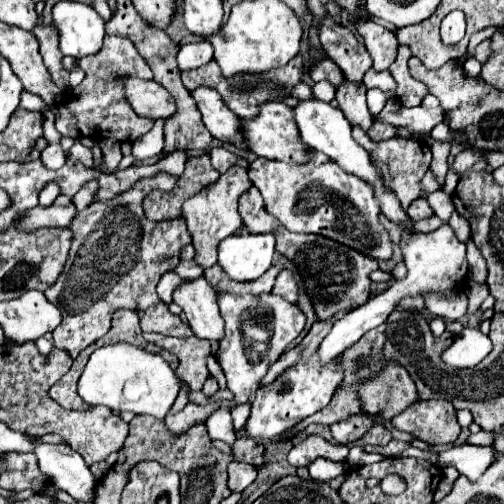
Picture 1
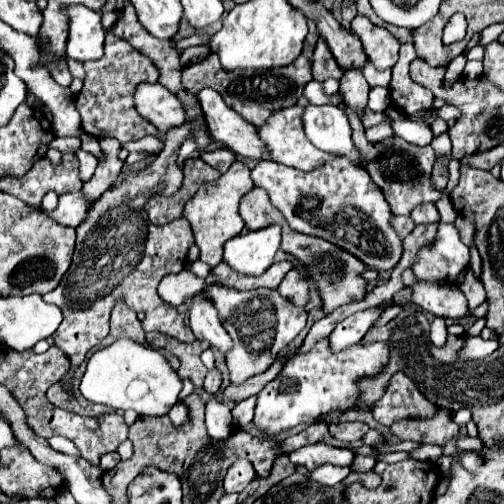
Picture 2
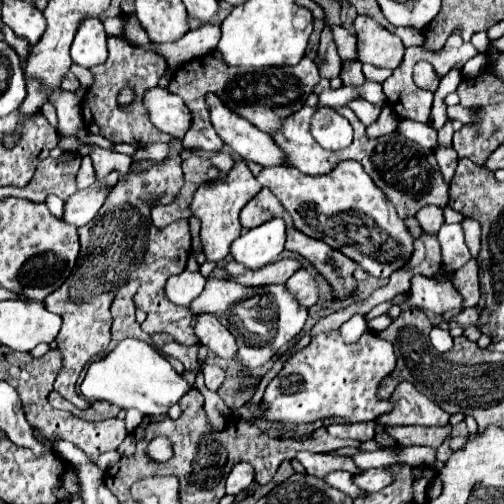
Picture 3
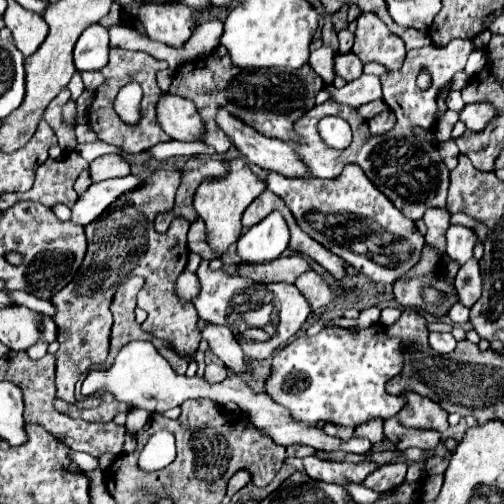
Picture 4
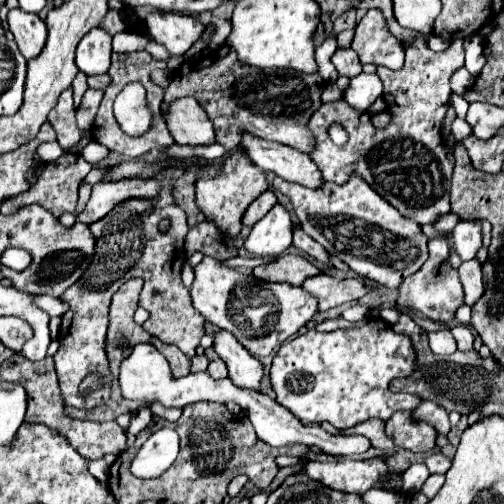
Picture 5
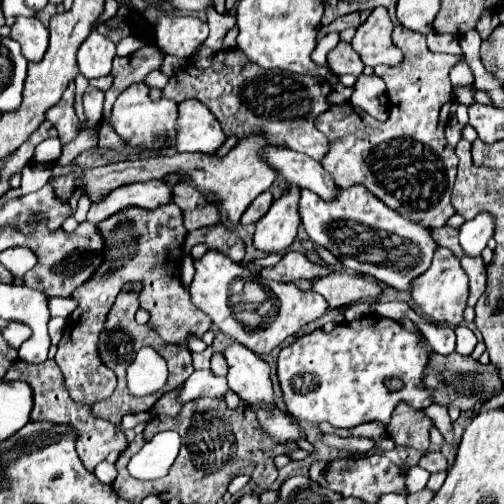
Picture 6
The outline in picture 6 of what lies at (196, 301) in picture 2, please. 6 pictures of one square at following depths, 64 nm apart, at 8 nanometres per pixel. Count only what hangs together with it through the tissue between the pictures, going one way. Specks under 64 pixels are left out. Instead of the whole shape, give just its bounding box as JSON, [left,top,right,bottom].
[222,340,274,406]

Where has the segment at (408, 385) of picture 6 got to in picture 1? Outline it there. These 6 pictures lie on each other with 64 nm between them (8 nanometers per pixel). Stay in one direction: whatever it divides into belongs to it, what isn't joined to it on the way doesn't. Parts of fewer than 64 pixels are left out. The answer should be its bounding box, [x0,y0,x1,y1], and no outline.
[242,356,342,442]

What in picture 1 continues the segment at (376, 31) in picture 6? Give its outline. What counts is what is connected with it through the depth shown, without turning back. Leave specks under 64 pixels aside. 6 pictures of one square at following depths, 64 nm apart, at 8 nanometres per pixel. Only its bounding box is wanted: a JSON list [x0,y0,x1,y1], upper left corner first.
[358,20,398,70]

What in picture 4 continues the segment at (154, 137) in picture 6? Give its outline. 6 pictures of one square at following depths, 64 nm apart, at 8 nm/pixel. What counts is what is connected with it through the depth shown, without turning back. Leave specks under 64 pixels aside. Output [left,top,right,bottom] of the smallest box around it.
[114,82,142,124]

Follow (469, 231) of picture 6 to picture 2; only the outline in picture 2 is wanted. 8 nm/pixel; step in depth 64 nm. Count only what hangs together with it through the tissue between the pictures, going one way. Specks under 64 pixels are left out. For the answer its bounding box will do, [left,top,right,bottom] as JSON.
[412,224,468,284]

